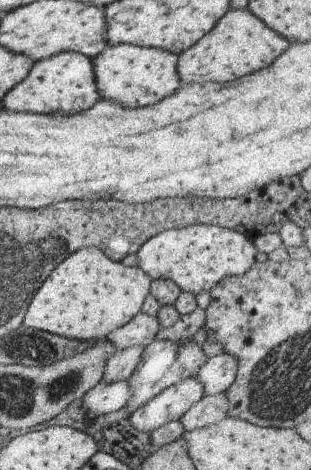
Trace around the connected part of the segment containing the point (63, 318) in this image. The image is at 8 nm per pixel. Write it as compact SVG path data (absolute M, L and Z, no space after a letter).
M84 246L71 253L49 273L45 281L30 299L22 319L25 329L36 329L72 340L93 341L129 323L140 312L141 304L148 294L152 280L139 267L123 265L105 257L99 248Z

